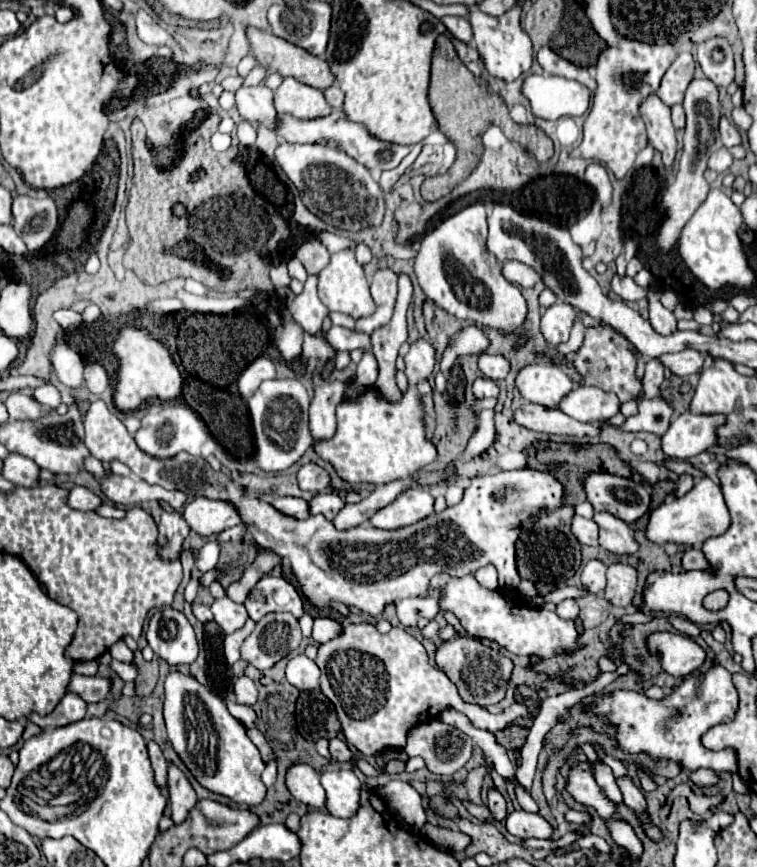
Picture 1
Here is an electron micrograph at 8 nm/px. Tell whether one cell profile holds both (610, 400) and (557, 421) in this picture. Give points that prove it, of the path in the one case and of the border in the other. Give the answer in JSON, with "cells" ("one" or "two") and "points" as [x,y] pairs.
{"cells":"two","points":[[557,409],[571,416],[574,420],[579,420],[583,423],[604,423],[619,413]]}

